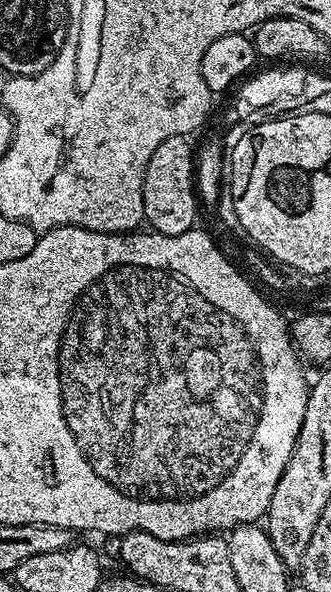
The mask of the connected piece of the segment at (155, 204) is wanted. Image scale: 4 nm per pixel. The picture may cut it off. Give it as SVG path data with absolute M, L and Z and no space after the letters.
M182 136L163 140L155 148L155 156L145 169L143 180L143 208L145 222L159 234L182 234L194 229L199 209L198 192L195 189L195 150L189 147L190 139Z

